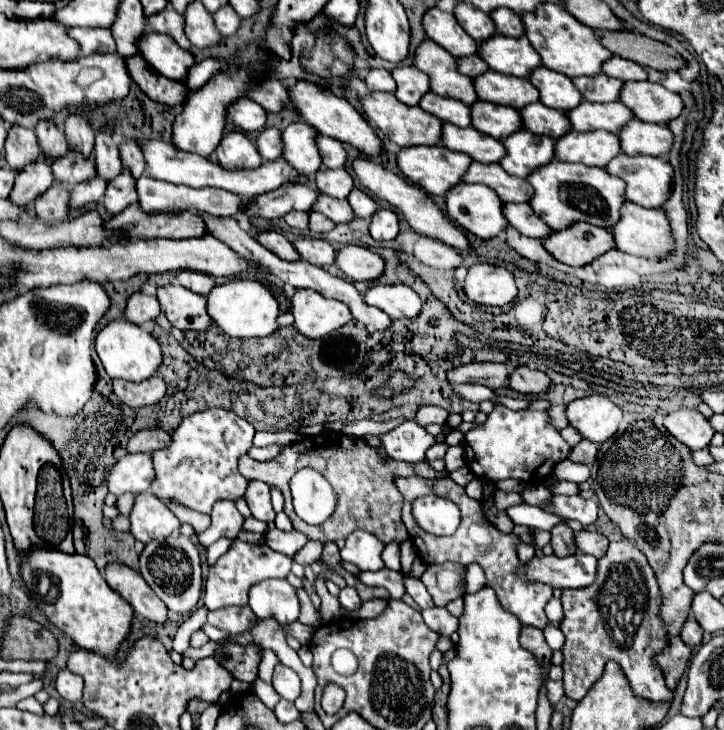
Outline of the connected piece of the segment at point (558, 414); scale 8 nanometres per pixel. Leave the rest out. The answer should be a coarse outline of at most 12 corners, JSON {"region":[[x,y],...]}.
{"region":[[550,406],[546,412],[556,430],[566,428],[566,406]]}

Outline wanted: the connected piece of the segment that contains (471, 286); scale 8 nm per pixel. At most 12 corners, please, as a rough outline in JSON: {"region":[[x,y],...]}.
{"region":[[474,264],[464,294],[480,306],[504,306],[514,276],[494,264]]}

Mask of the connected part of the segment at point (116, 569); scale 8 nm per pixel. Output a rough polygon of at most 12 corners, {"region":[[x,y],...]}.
{"region":[[110,562],[104,578],[136,612],[152,622],[168,620],[140,572]]}

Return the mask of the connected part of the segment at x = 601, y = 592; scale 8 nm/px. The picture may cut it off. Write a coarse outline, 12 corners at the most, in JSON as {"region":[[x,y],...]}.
{"region":[[610,542],[592,586],[562,592],[564,690],[616,660],[672,702],[652,656],[662,596],[646,556]]}

